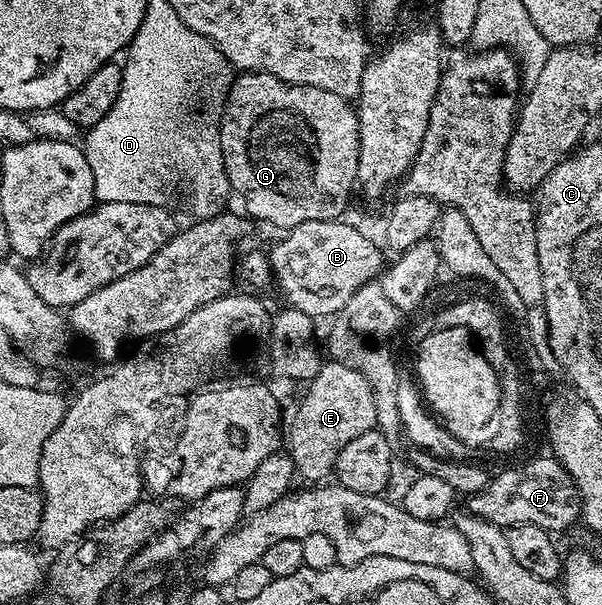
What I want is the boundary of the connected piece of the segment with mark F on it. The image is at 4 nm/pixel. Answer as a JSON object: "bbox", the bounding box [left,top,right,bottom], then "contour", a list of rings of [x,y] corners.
{"bbox":[468,455,581,535],"contour":[[[552,455],[537,457],[526,465],[505,469],[494,476],[489,485],[468,498],[468,512],[475,517],[487,519],[499,528],[508,531],[516,525],[530,525],[557,535],[560,529],[569,529],[578,524],[581,516],[581,496],[569,472]]]}

